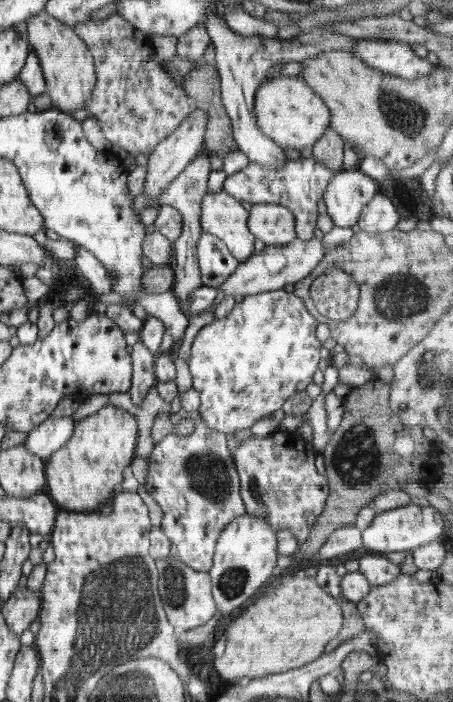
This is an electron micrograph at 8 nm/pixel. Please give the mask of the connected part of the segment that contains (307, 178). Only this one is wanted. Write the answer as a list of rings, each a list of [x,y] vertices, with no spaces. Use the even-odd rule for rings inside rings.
[[[314,157],[286,159],[278,168],[249,162],[243,170],[226,177],[224,190],[236,200],[244,200],[251,204],[279,204],[288,208],[294,214],[297,237],[310,240],[314,237],[314,228],[318,220],[318,200],[324,196],[324,190],[335,173]]]

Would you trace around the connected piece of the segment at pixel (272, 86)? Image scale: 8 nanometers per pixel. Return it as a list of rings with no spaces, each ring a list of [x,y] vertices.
[[[280,74],[262,82],[255,92],[254,110],[259,130],[283,150],[297,149],[301,152],[304,147],[312,147],[324,135],[326,127],[331,126],[329,108],[301,77],[289,78]]]

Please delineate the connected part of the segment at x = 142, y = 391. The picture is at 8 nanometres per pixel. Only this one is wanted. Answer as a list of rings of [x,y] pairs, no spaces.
[[[138,340],[132,347],[130,353],[133,364],[133,375],[131,380],[130,393],[134,406],[138,407],[148,393],[150,387],[155,386],[157,378],[155,376],[154,363],[155,354]]]

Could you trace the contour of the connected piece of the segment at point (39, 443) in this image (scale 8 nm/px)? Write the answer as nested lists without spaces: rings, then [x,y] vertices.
[[[72,415],[61,418],[50,416],[28,432],[24,445],[28,451],[46,460],[70,440],[76,424]]]

